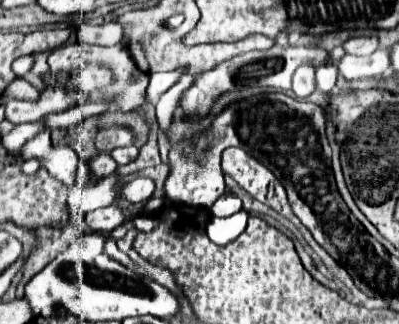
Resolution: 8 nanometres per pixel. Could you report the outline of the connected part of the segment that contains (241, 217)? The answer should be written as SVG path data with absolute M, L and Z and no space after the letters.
M240 209L238 213L230 215L230 217L222 217L222 219L212 217L206 227L206 233L214 243L226 245L230 239L236 239L240 233L244 233L248 217L250 217L250 213L246 209Z

